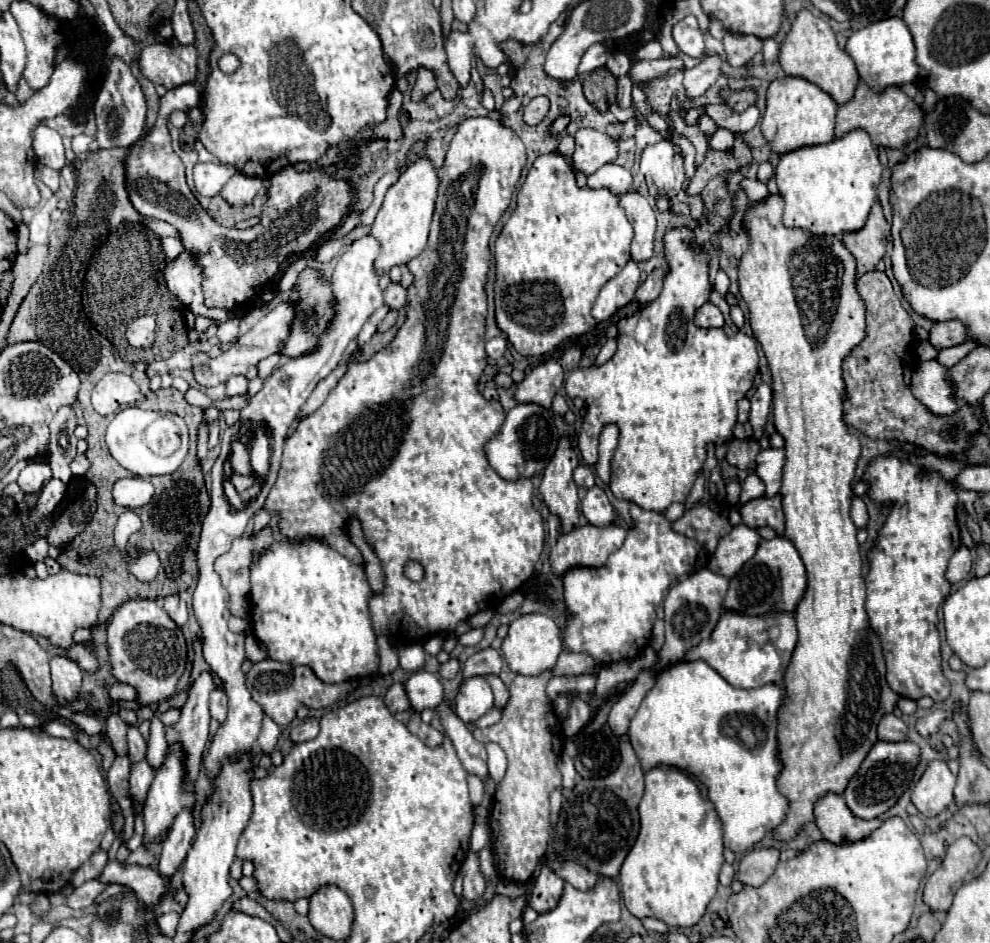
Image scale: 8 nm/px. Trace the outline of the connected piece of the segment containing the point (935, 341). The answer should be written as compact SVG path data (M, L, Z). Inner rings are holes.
M949 320L949 322L935 322L929 330L929 342L937 350L947 348L947 346L957 346L967 340L965 326L959 320Z

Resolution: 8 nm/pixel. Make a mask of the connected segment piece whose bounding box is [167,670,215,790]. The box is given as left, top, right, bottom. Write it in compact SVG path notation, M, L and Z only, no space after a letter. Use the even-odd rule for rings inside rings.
M205 670L193 682L189 698L181 710L181 720L175 726L167 726L167 742L183 742L187 752L187 788L193 790L197 778L205 742L209 740L209 694L215 688L215 674Z

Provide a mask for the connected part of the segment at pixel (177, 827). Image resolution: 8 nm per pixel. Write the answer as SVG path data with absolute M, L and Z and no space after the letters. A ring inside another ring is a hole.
M181 812L175 818L175 824L173 824L167 840L163 842L163 852L161 852L161 860L159 860L159 874L173 876L177 872L177 868L181 866L181 862L187 856L187 850L189 850L193 838L195 838L193 816L189 812Z

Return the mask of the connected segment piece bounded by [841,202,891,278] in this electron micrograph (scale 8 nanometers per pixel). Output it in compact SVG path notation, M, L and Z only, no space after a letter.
M875 202L867 224L859 232L841 236L845 248L857 260L857 274L855 274L857 278L863 276L865 272L875 270L875 266L879 264L879 260L885 254L885 244L887 244L889 234L891 234L891 226L881 212L881 204Z

